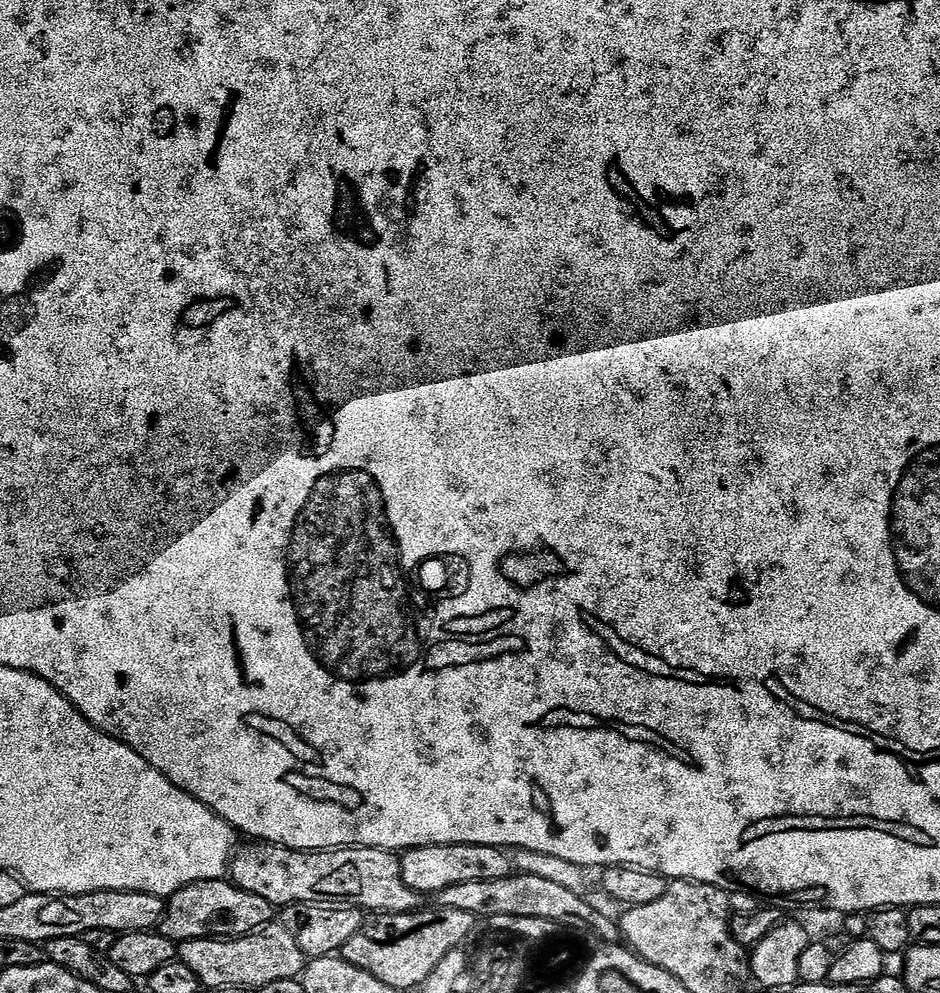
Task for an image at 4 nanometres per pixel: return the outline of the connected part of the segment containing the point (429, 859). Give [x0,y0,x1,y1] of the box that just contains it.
[400,844,514,897]

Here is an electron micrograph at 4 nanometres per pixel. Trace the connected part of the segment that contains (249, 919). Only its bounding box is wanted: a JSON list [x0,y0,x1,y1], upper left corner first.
[162,878,274,945]

